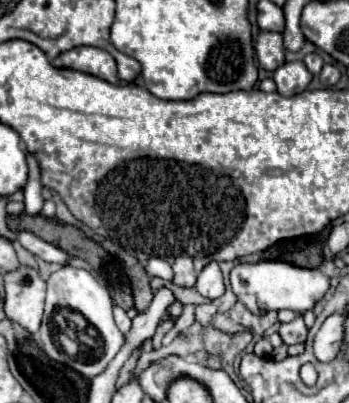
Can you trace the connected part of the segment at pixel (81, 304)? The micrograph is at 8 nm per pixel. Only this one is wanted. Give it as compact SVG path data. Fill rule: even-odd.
M64 266L60 270L56 270L54 274L50 274L48 278L48 292L46 292L46 312L44 312L44 322L42 322L42 328L38 332L38 346L56 362L62 362L62 364L68 364L70 368L74 368L76 372L80 372L82 376L86 378L92 378L96 374L100 374L108 362L116 356L116 352L122 348L124 344L124 334L118 330L114 318L112 318L112 298L110 296L108 287L103 284L96 274L84 270L84 268L74 268L74 266ZM58 308L70 308L74 312L82 312L82 316L100 332L102 336L102 354L96 358L96 360L80 360L80 358L70 358L66 356L66 352L54 348L54 340L50 340L50 316L54 314L54 310Z

